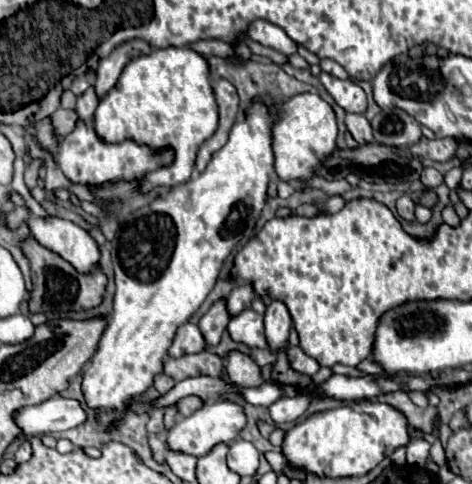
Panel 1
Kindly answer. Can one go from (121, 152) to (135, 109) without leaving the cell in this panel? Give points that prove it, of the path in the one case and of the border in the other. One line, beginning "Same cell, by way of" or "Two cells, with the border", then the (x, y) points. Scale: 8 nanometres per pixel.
Two cells, with the border (92, 127), (95, 129), (96, 135), (106, 143), (116, 144), (130, 140), (135, 141), (138, 145), (151, 147), (156, 151), (164, 151)

